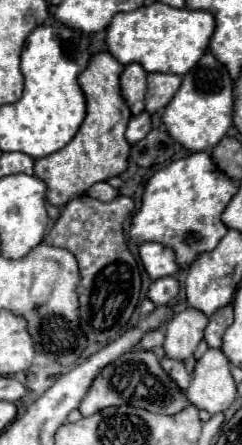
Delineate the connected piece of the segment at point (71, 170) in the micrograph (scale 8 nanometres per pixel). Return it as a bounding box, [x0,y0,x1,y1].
[35,52,131,208]

